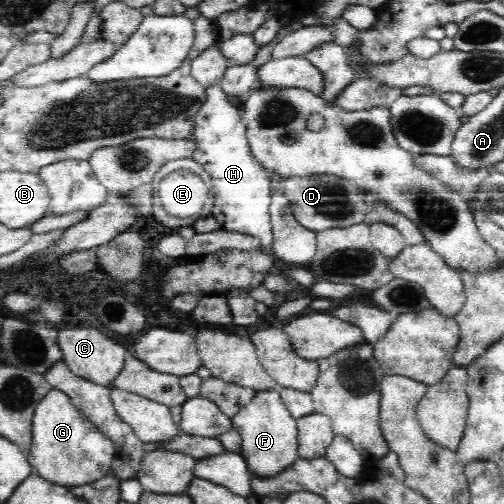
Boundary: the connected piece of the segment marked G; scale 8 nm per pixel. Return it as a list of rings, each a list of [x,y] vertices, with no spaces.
[[[62,390],[48,391],[48,394],[38,403],[33,416],[32,436],[32,443],[26,453],[26,458],[34,469],[34,474],[48,481],[74,488],[94,482],[111,472],[110,464],[116,456],[115,444],[73,405],[72,400]]]

